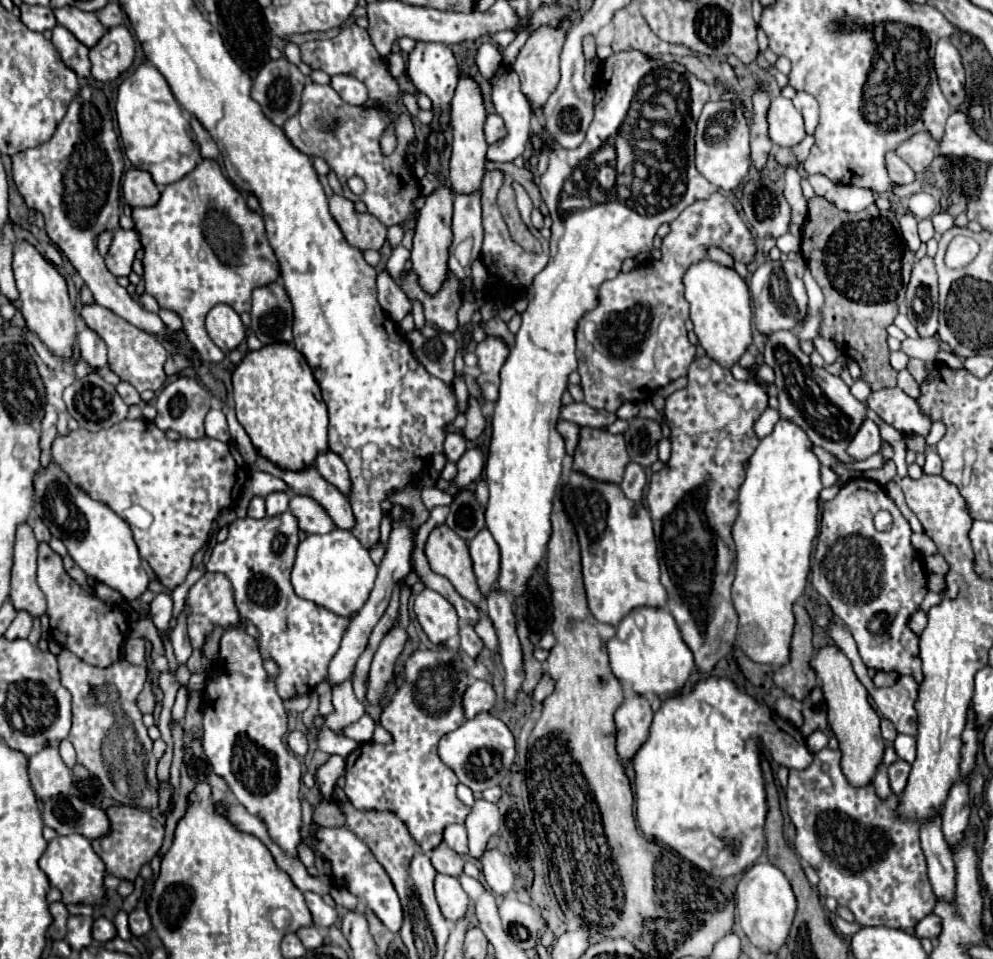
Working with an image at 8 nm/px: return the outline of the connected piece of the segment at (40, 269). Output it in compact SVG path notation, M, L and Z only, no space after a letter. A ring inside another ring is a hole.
M21 242L15 250L13 274L15 274L19 302L21 302L19 310L27 322L29 330L33 330L41 338L41 342L51 350L53 356L71 358L73 344L77 340L77 328L75 328L75 314L73 314L73 306L69 302L65 278L57 272L57 268L51 262L47 262L27 242Z

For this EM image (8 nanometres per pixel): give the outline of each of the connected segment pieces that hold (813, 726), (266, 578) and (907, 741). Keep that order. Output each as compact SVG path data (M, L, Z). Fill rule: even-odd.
M813 688L811 694L801 702L801 712L803 712L803 726L801 732L807 738L815 730L825 730L827 728L827 706L821 688Z
M287 510L279 516L273 518L261 518L261 520L253 520L253 518L237 518L231 526L229 526L229 536L225 542L217 544L211 552L211 558L207 562L207 570L213 572L221 572L225 574L233 588L235 588L235 602L237 608L241 612L243 618L251 620L259 632L259 638L255 640L259 654L263 660L273 660L279 666L279 674L277 678L273 678L275 690L283 700L289 700L293 696L301 696L311 692L323 678L327 678L327 666L329 660L335 656L335 652L339 650L339 642L341 636L347 628L347 618L335 616L315 604L311 604L309 600L303 600L295 594L289 574L295 562L295 552L299 546L299 524L297 518Z
M897 734L893 746L895 746L895 752L897 752L897 756L899 756L901 760L905 760L905 762L909 762L909 764L915 760L915 738L913 738L913 736Z

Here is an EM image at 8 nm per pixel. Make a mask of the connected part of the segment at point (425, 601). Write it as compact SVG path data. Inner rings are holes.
M423 588L423 592L415 598L413 610L423 632L433 644L445 644L449 638L459 634L455 608L435 590Z

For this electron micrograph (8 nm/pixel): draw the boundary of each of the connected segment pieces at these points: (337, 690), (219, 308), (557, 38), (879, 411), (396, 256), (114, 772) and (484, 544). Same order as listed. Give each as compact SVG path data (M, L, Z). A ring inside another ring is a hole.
M349 676L347 680L333 684L333 706L335 712L331 712L325 718L325 724L339 734L339 728L345 728L347 724L357 722L363 714L365 714L365 706L355 698L353 694L353 676Z
M217 304L215 308L211 308L205 324L207 324L209 338L223 352L235 350L241 344L241 340L245 338L245 326L243 326L239 314L227 304Z
M563 22L559 28L539 28L535 34L529 36L529 40L521 48L515 64L511 66L513 72L519 76L521 92L525 94L525 98L529 100L529 104L535 112L543 108L547 98L557 88L557 82L559 82L559 54L561 54L567 30L569 30L569 22Z
M881 388L869 394L867 406L889 426L903 436L927 436L931 432L931 418L921 412L915 398L907 396L901 388Z
M397 246L397 248L393 250L393 254L391 254L391 258L387 260L385 270L389 272L389 276L391 276L395 282L399 282L401 272L403 272L403 266L405 266L407 260L409 260L409 250L407 250L405 246Z
M67 650L57 656L57 662L61 684L71 692L73 726L69 740L75 746L77 762L91 770L105 792L119 804L133 804L139 808L157 806L157 760L151 754L153 742L147 736L147 728L135 704L147 678L147 666L133 666L119 660L109 668L95 668Z
M483 528L483 532L479 532L469 542L469 552L473 560L473 572L477 578L477 586L483 598L487 598L499 576L499 546L493 540L491 532Z

